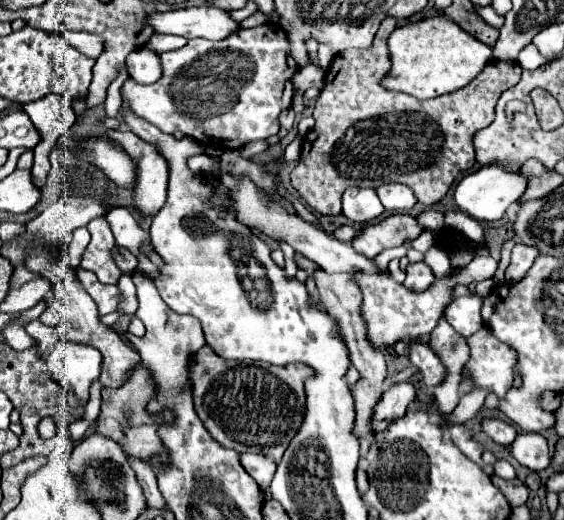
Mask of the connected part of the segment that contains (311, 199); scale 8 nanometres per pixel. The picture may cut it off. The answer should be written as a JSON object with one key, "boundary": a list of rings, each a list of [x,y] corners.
{"boundary":[[[387,17],[373,41],[371,49],[349,49],[341,51],[335,63],[327,69],[327,85],[317,97],[313,117],[315,129],[303,137],[301,159],[299,165],[291,173],[293,189],[321,215],[339,215],[341,195],[347,187],[381,187],[383,183],[403,183],[409,185],[419,203],[431,207],[439,203],[459,173],[467,171],[475,163],[475,147],[473,135],[487,127],[495,119],[495,105],[503,91],[511,85],[519,83],[521,67],[515,61],[489,61],[477,79],[473,79],[467,87],[435,97],[431,101],[417,101],[405,93],[387,91],[381,87],[381,79],[391,71],[391,53],[387,49],[387,39],[391,31],[397,27],[393,17]]]}

